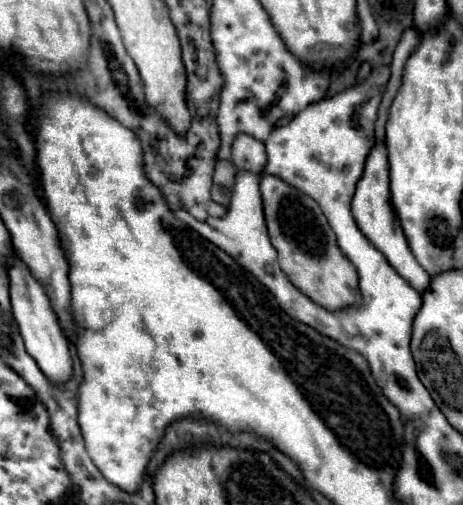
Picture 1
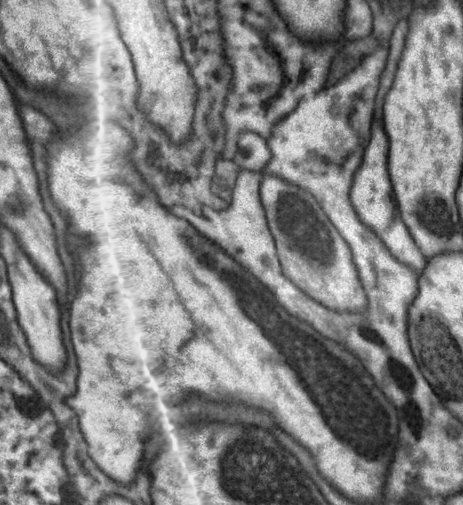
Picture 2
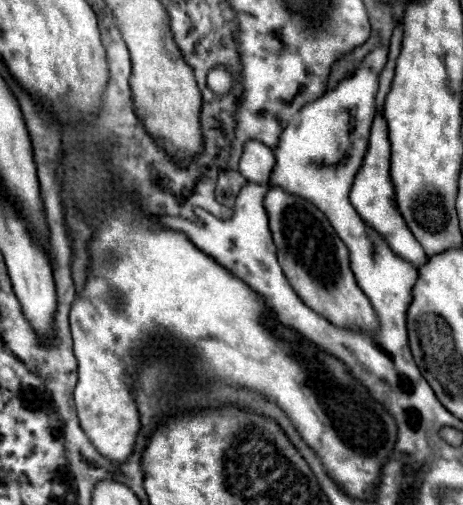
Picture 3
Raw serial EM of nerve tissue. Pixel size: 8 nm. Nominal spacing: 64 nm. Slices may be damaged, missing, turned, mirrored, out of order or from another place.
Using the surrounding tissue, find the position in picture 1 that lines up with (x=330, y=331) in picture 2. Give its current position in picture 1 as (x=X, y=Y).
(x=331, y=338)

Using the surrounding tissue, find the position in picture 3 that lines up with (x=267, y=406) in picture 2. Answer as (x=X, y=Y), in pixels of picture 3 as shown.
(x=268, y=413)

